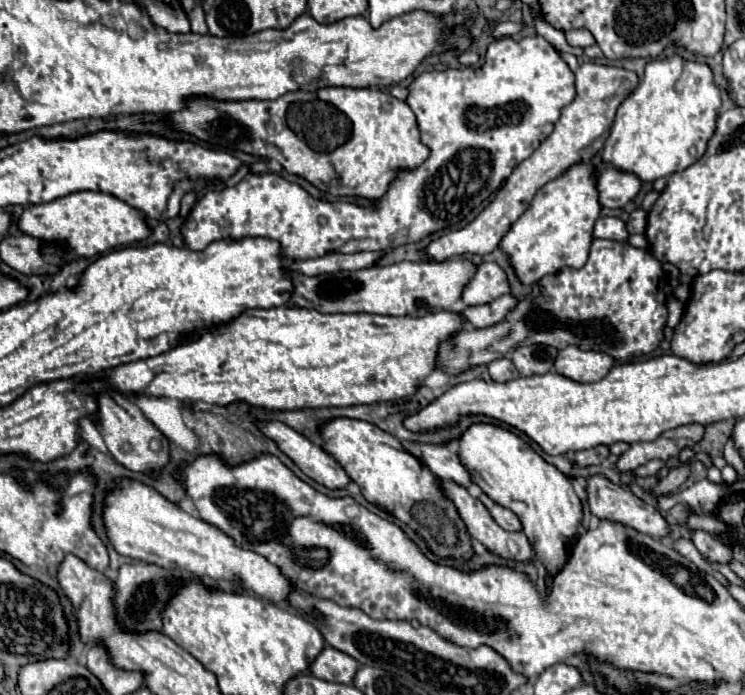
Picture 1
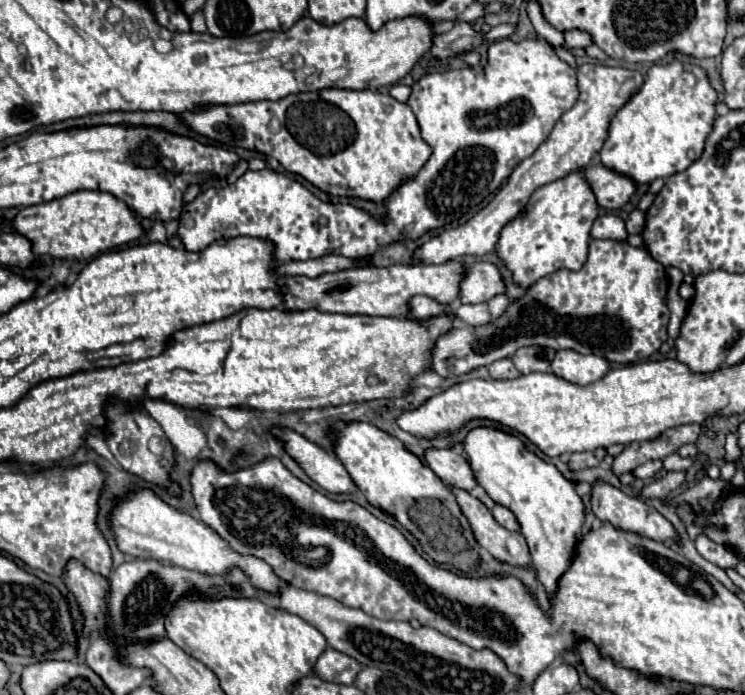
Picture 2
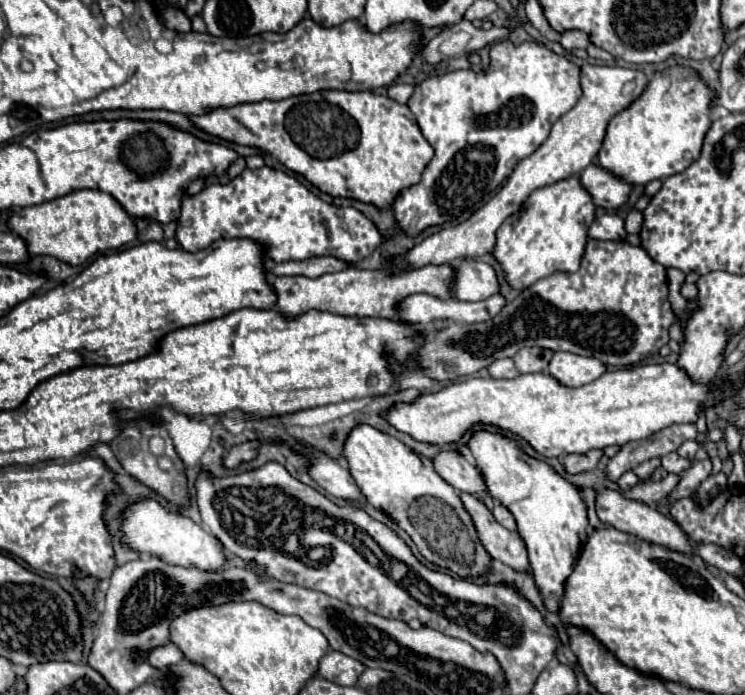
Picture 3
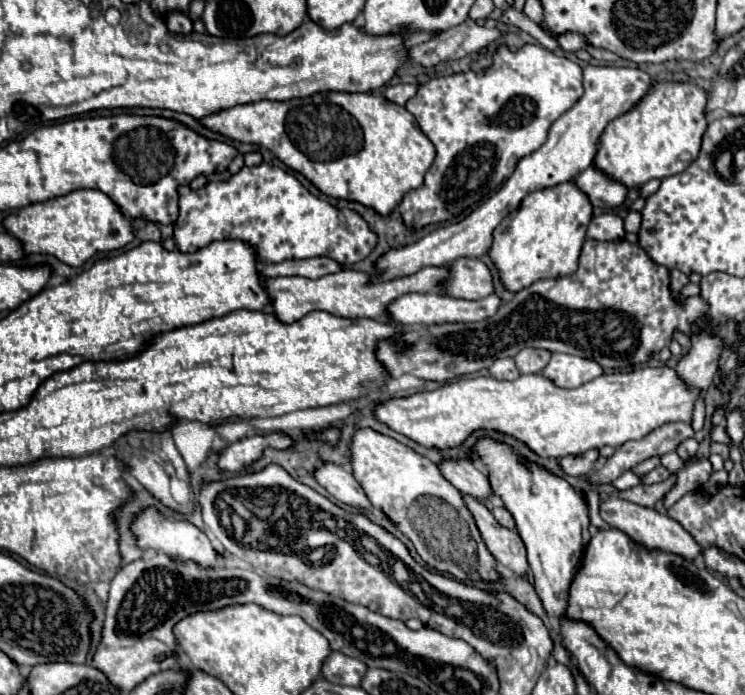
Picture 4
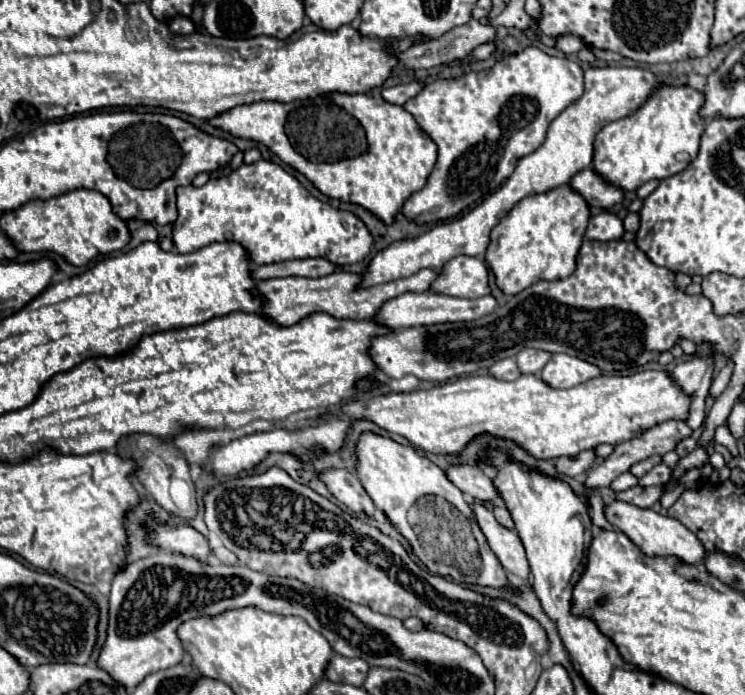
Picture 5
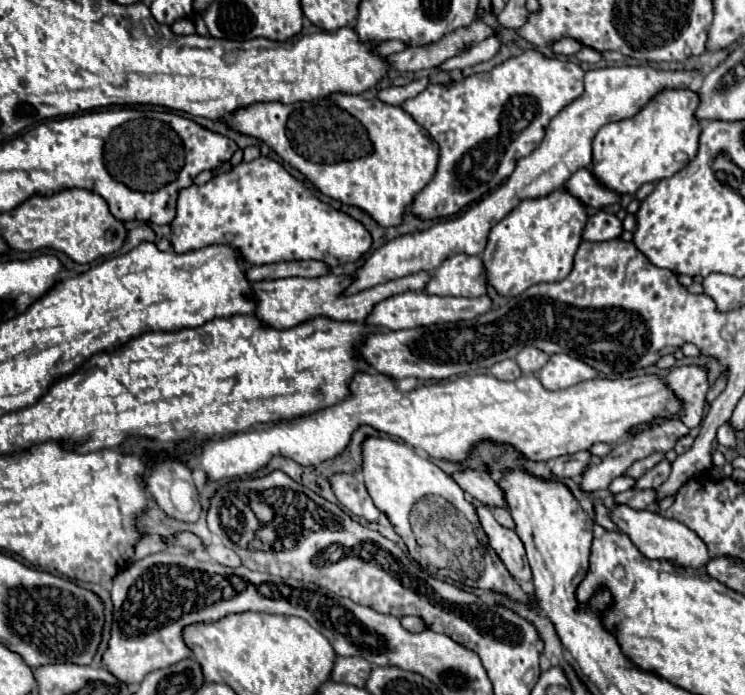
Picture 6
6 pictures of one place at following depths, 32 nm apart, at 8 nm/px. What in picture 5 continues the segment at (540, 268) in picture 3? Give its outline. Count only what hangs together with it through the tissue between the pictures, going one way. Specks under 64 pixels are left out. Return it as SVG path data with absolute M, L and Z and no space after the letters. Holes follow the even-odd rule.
M570 184L520 200L520 204L492 230L492 242L486 252L486 260L502 292L518 294L538 280L570 276L576 270L576 256L582 246L588 220L590 206Z

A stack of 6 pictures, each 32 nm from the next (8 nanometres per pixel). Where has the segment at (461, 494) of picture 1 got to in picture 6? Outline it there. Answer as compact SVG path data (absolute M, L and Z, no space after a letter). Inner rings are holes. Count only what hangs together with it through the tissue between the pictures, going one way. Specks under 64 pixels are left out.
M474 502L474 506L476 506L476 514L480 518L480 524L482 524L482 528L484 528L486 536L488 536L490 548L498 554L498 558L502 560L506 570L514 578L518 578L524 586L528 586L530 580L532 580L532 570L528 566L524 544L518 538L518 534L514 530L508 530L508 528L500 526L494 520L494 516L492 516L488 506L478 504L478 502Z

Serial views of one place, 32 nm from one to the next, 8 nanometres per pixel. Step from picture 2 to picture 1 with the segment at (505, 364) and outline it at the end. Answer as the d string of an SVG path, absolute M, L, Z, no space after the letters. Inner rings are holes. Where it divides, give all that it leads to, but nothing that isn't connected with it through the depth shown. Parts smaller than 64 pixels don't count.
M508 358L494 360L492 364L488 364L488 370L490 370L490 376L494 382L508 382L508 380L514 380L520 376L516 366Z

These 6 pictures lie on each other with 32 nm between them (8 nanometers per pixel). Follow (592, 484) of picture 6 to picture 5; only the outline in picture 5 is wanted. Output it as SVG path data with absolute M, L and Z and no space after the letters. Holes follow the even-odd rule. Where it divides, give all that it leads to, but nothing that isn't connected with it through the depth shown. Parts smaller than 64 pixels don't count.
M670 420L670 422L664 422L664 424L660 424L660 426L656 426L656 428L652 428L652 430L648 430L648 432L644 432L640 438L634 438L634 440L626 440L624 444L618 444L616 448L614 448L614 452L604 460L604 464L600 464L600 466L594 466L592 470L590 470L590 474L588 474L588 478L586 478L586 486L588 488L598 488L598 486L610 486L610 482L614 480L614 478L618 478L620 474L624 474L624 472L628 472L636 462L642 462L642 460L646 460L648 456L654 456L654 454L666 454L666 452L670 452L670 450L674 450L676 448L676 444L680 442L680 440L684 440L684 438L688 438L692 434L692 430L684 424L684 422L676 422L676 420Z

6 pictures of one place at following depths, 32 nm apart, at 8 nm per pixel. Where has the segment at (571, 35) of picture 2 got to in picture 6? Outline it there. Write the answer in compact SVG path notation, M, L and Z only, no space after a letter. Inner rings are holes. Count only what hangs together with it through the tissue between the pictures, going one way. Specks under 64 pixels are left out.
M560 38L560 40L556 40L554 44L552 44L552 50L556 52L556 54L564 54L564 56L572 56L572 54L576 54L578 50L582 48L582 42L578 42L576 38Z

